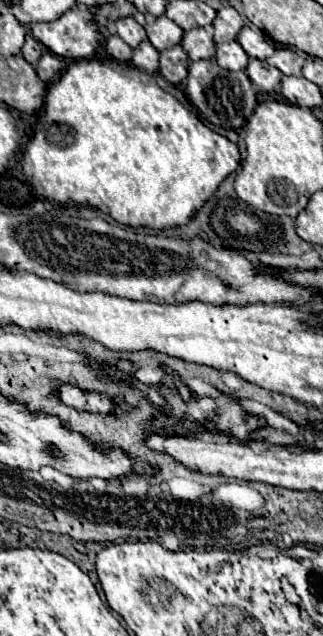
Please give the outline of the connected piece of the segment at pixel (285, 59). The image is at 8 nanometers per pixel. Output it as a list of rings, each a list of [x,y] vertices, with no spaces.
[[[280,48],[276,50],[268,60],[270,66],[278,68],[282,74],[292,74],[292,76],[300,76],[300,70],[304,66],[304,58],[298,56],[294,50],[290,48]]]

